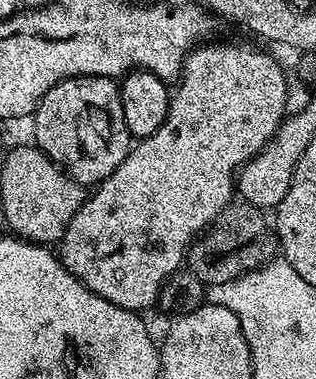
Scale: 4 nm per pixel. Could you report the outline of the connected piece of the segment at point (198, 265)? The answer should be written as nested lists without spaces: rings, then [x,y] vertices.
[[[241,199],[227,205],[210,228],[186,250],[185,264],[206,287],[228,283],[253,269],[259,269],[276,253],[276,233],[266,222],[267,214]]]

